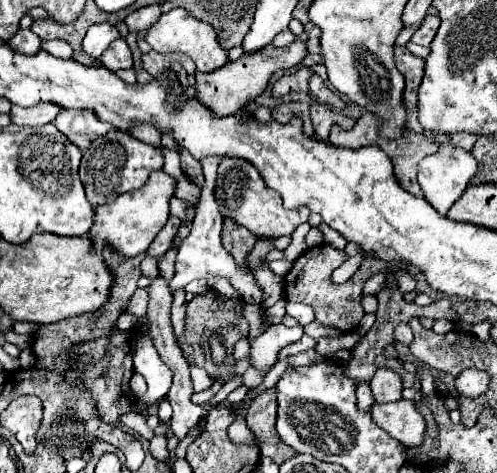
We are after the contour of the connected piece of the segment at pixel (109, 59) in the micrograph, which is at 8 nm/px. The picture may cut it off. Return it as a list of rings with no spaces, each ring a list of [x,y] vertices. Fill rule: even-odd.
[[[123,37],[115,39],[115,41],[105,49],[105,53],[101,55],[101,63],[103,63],[107,69],[111,69],[111,71],[131,69],[131,67],[133,67],[131,49],[129,49],[129,45],[125,43]]]

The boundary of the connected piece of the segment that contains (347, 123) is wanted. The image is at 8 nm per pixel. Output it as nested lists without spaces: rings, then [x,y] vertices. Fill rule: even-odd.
[[[315,101],[309,103],[311,105],[311,123],[313,123],[313,129],[317,133],[317,137],[321,141],[327,141],[329,139],[329,131],[333,125],[339,125],[343,129],[351,129],[355,125],[353,119],[341,115],[341,113],[335,113],[331,111],[329,107],[323,107],[323,105],[317,105]]]

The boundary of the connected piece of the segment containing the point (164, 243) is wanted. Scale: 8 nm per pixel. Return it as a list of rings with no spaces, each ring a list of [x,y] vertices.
[[[175,215],[169,217],[169,221],[165,223],[165,227],[157,233],[157,237],[153,239],[153,243],[149,245],[149,251],[147,255],[151,257],[161,257],[169,247],[171,247],[171,241],[173,241],[173,235],[177,233],[179,229],[179,219]]]

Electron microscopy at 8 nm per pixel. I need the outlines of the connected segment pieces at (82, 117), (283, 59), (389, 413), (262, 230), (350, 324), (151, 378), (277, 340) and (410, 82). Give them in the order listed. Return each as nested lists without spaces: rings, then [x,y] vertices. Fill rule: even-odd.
[[[61,111],[53,123],[81,151],[85,151],[93,143],[95,137],[101,137],[111,129],[109,123],[95,119],[95,115],[91,115],[91,111]]]
[[[295,39],[289,47],[283,47],[283,49],[269,45],[263,51],[257,51],[253,55],[243,55],[241,59],[227,63],[213,73],[195,73],[195,99],[203,103],[215,117],[235,115],[245,103],[251,103],[257,95],[265,91],[267,81],[275,71],[291,69],[299,65],[305,55],[307,55],[305,41]]]
[[[399,399],[393,403],[375,403],[371,407],[375,423],[393,435],[403,445],[421,445],[425,433],[425,419],[413,401]]]
[[[223,159],[217,171],[217,187],[215,187],[217,201],[221,203],[221,215],[237,221],[239,225],[247,227],[257,237],[281,237],[281,235],[293,235],[293,231],[299,227],[299,223],[305,223],[309,219],[309,211],[305,207],[287,211],[283,207],[281,195],[273,189],[269,189],[263,183],[263,177],[259,171],[255,171],[253,163],[247,163],[245,159]]]
[[[321,243],[321,245],[317,245],[317,247],[307,249],[307,251],[305,251],[297,261],[295,261],[295,265],[291,267],[291,271],[285,275],[285,297],[287,297],[287,301],[299,301],[299,303],[311,305],[311,307],[313,307],[313,311],[315,311],[315,319],[317,319],[321,325],[335,327],[335,329],[341,329],[343,333],[349,333],[349,331],[357,329],[357,327],[359,327],[359,321],[363,319],[363,307],[361,307],[363,283],[365,283],[371,275],[375,275],[375,273],[384,273],[386,275],[390,273],[394,275],[400,270],[408,273],[409,271],[402,268],[392,269],[389,263],[383,263],[381,259],[363,259],[363,261],[361,261],[361,265],[359,265],[359,269],[353,273],[353,277],[351,277],[349,281],[345,281],[345,283],[337,285],[337,283],[333,283],[333,281],[331,281],[331,273],[333,273],[339,265],[343,265],[343,263],[345,263],[345,259],[347,259],[347,253],[345,253],[343,249],[335,249],[335,247],[327,245],[327,243]]]
[[[139,333],[133,343],[133,359],[135,359],[135,371],[141,373],[149,385],[143,403],[151,405],[153,401],[167,395],[171,387],[171,369],[159,359],[155,345],[149,339],[151,335]]]
[[[283,323],[279,325],[271,325],[265,329],[265,333],[261,337],[257,337],[251,343],[251,365],[257,369],[269,369],[271,365],[275,365],[273,361],[277,359],[277,353],[281,347],[299,341],[303,337],[303,327],[285,327]]]
[[[395,47],[395,67],[405,77],[405,91],[403,91],[403,105],[407,109],[407,129],[415,133],[423,133],[417,121],[417,91],[423,79],[423,65],[425,59],[415,57],[405,47]]]

